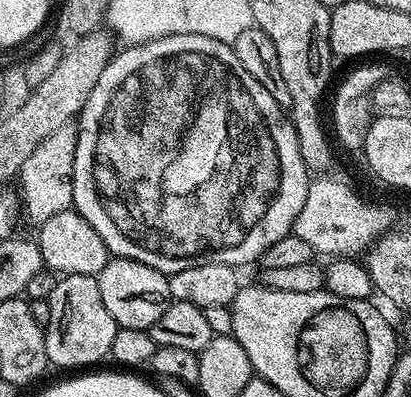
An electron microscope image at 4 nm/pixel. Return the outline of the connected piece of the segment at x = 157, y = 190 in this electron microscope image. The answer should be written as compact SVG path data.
M174 34L173 36L165 36L164 38L154 38L148 42L142 42L136 46L127 46L123 48L123 51L116 53L112 57L111 61L107 63L107 67L101 72L101 76L95 80L93 84L93 92L89 92L89 100L85 100L85 108L79 113L77 119L77 133L79 139L77 140L77 152L75 153L75 163L79 165L79 168L73 168L73 170L79 170L81 172L81 166L99 166L99 162L105 162L105 152L115 152L115 162L125 162L125 172L127 172L127 182L133 182L135 186L131 186L131 190L139 192L139 222L137 222L137 230L133 230L133 242L135 240L143 240L143 238L149 238L151 244L153 244L153 252L147 252L149 256L143 256L147 260L147 266L153 262L153 269L158 270L162 274L169 276L169 264L173 260L173 256L185 256L185 254L193 254L195 250L199 248L207 248L211 246L211 264L225 264L226 266L233 266L236 268L243 268L246 262L254 263L265 252L265 248L269 248L269 244L277 244L277 240L281 240L281 236L292 233L295 229L295 221L297 216L301 212L302 206L305 204L305 196L307 195L307 184L309 181L309 171L306 164L303 163L303 157L301 156L301 148L299 147L299 141L295 135L295 128L291 125L291 119L285 113L284 107L277 104L277 100L273 100L273 96L269 96L269 91L265 89L257 80L253 80L253 76L249 76L249 72L245 72L245 68L239 66L239 61L235 55L234 49L228 43L221 40L213 40L209 36L197 36L196 34Z

